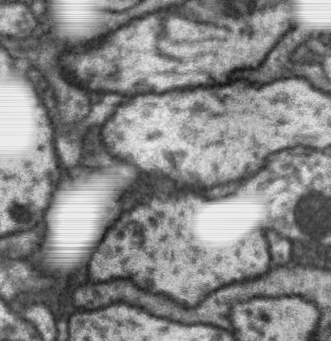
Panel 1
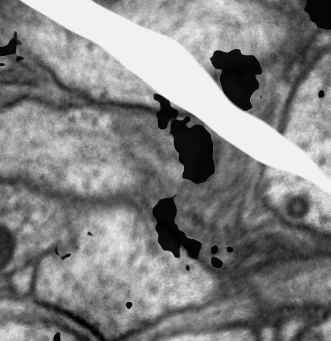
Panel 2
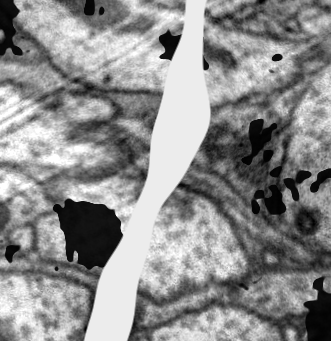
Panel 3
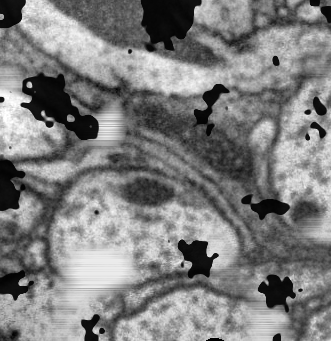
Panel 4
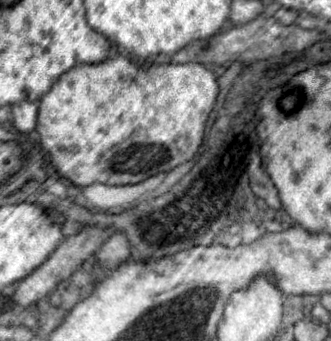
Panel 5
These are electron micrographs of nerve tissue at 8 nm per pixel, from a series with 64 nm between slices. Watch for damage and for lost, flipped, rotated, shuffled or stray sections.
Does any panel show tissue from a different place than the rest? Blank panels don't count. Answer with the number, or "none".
none

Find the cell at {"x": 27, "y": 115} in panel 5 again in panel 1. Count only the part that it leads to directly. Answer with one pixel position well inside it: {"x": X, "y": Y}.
{"x": 280, "y": 250}

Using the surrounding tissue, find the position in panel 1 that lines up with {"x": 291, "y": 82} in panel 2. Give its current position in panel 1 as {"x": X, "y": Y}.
{"x": 51, "y": 108}

